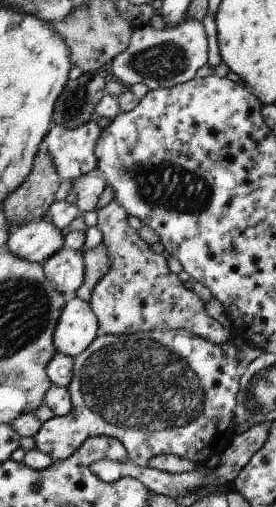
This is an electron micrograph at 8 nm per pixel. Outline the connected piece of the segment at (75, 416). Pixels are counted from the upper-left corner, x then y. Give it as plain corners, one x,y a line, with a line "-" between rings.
187,330
140,331
129,335
107,334
96,337
83,353
73,358
73,379
67,386
73,406
72,412
61,417
54,415
54,417
43,423
36,436
33,436
35,446
53,461
66,461
68,457
76,454
84,441
96,435
108,435
118,439
125,446
128,460
132,461
137,467
146,466
146,463
160,455
174,455
196,463
198,466
205,466
212,456
218,456
218,454
222,456
224,449
230,442
230,422
232,422
232,418
235,418
236,394
239,394
238,378
240,378
240,374
236,372
238,370
236,366
238,366
236,346
230,344
230,341
222,344
211,343
207,339
189,333

